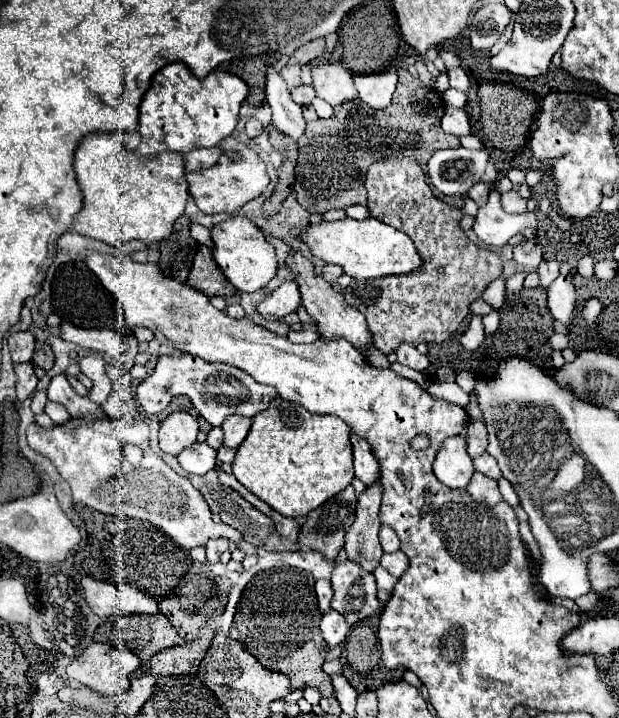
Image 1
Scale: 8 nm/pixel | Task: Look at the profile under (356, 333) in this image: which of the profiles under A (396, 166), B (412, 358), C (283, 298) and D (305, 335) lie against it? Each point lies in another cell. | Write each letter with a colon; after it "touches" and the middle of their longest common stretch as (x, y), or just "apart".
A: touches (360, 313)
B: apart
C: touches (298, 290)
D: touches (317, 330)

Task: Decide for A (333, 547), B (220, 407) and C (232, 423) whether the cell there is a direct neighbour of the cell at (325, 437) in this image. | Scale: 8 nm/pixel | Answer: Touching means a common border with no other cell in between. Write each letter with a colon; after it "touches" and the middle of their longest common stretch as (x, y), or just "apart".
A: touches (327, 499)
B: touches (266, 408)
C: touches (246, 435)

